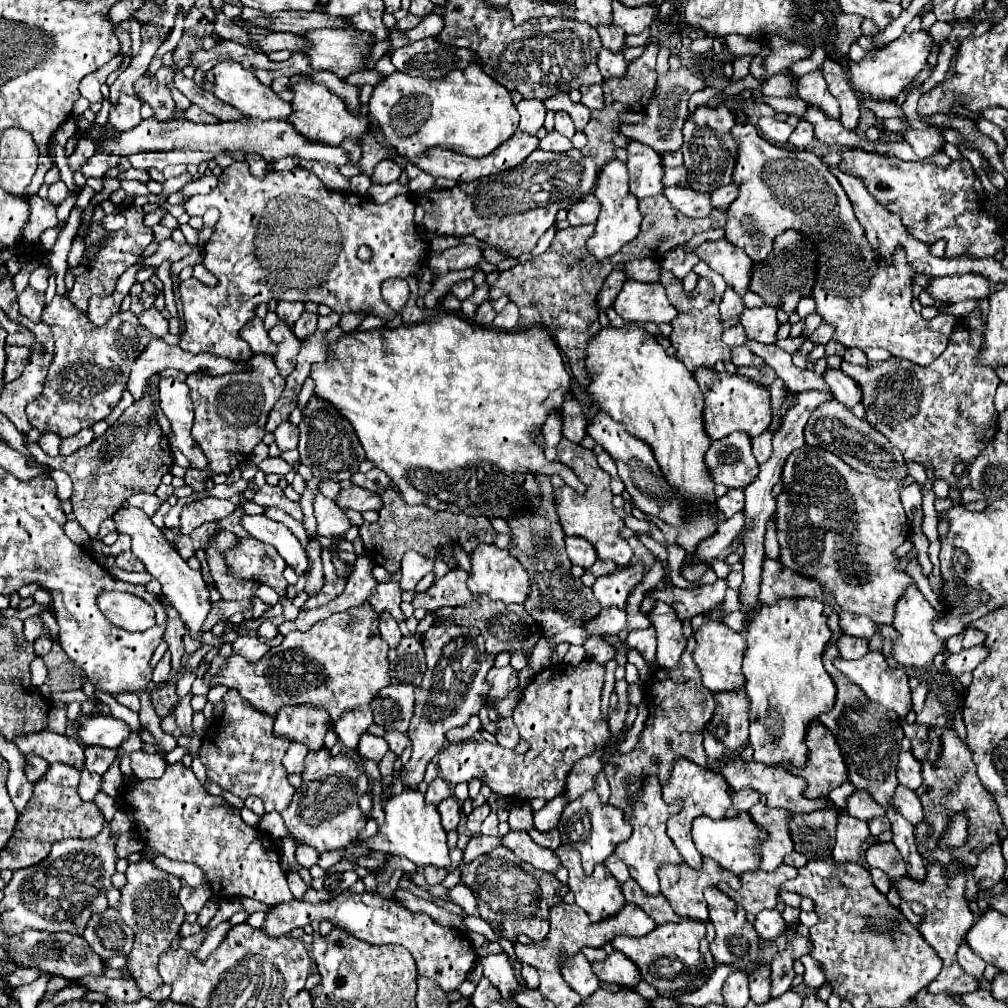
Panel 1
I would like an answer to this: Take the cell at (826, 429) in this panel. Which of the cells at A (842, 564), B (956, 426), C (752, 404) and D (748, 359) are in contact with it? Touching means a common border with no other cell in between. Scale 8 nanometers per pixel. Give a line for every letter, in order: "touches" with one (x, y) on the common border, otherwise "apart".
A: touches (851, 466)
B: touches (886, 439)
C: apart
D: apart

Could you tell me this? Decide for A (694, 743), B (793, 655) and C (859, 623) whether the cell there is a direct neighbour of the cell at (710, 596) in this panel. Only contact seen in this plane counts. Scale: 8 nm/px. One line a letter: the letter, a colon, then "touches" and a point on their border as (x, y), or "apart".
A: touches (715, 607)
B: apart
C: apart

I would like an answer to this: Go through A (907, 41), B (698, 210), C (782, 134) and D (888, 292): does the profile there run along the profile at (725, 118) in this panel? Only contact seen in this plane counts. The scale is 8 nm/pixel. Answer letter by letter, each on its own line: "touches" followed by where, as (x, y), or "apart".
A: apart
B: touches (699, 191)
C: apart
D: touches (735, 139)

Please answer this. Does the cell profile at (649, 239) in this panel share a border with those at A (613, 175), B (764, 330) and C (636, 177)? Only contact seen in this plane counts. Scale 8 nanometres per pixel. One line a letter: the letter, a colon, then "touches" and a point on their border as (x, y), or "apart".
A: touches (639, 226)
B: apart
C: touches (651, 196)

